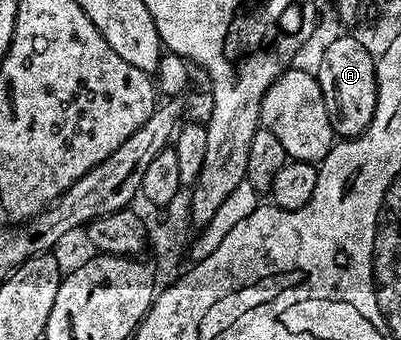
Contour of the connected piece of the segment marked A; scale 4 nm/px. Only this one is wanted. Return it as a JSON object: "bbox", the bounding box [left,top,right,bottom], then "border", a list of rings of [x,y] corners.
{"bbox":[315,34,377,138],"border":[[[353,34],[333,39],[321,54],[315,67],[317,83],[323,92],[334,135],[355,138],[370,126],[377,107],[376,59],[364,48]]]}

